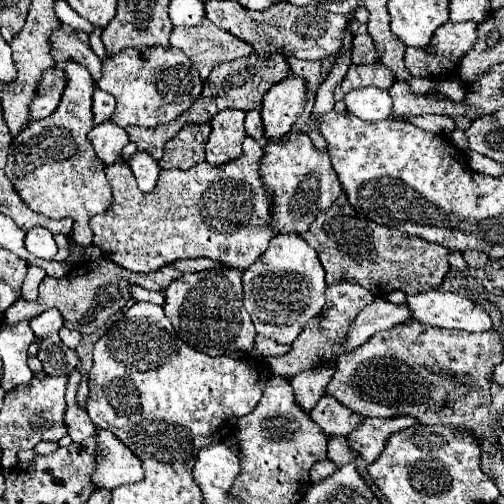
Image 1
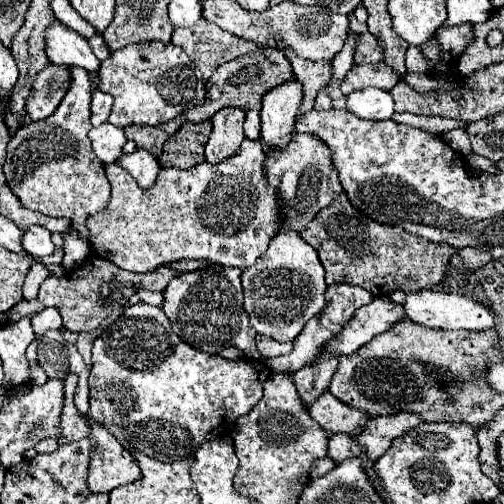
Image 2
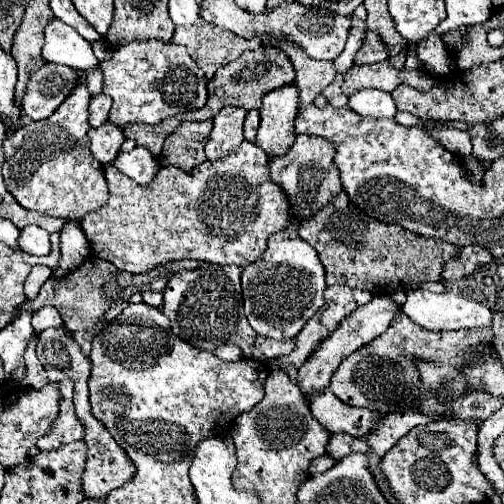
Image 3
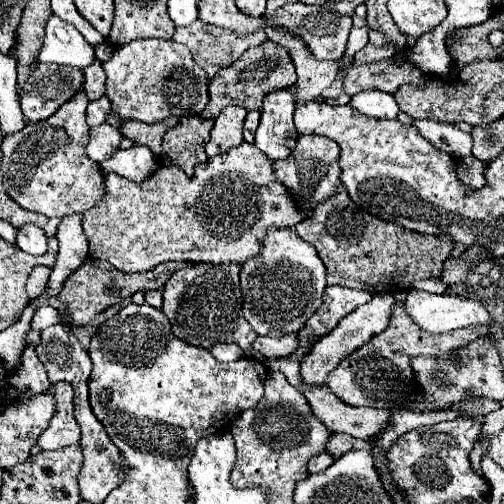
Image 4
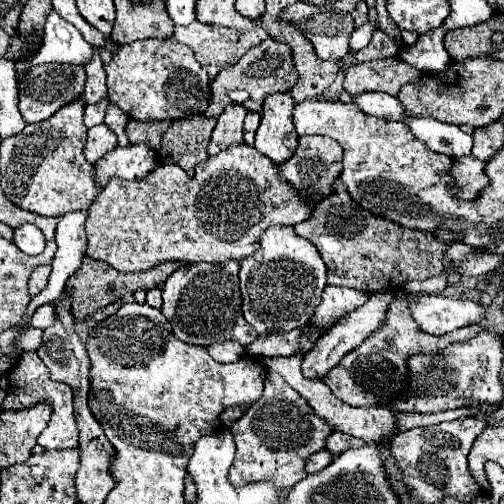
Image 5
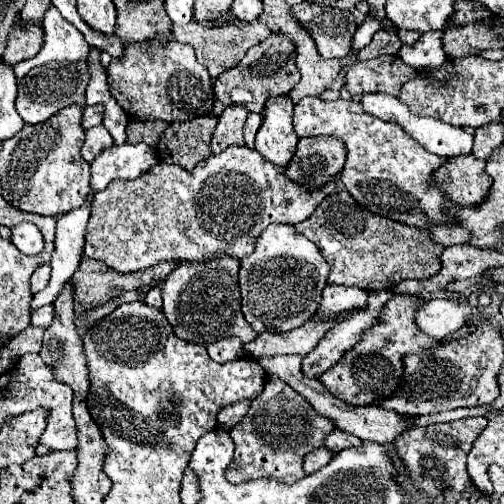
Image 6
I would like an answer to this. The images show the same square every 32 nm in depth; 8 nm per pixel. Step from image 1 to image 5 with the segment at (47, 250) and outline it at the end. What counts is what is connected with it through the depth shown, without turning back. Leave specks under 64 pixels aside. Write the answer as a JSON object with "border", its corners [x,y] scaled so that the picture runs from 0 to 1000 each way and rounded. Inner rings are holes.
{"border":[[[44,444],[40,452],[28,452],[28,472],[24,480],[48,500],[48,504],[79,504],[87,500],[91,476],[87,464],[79,460],[79,452],[71,452],[67,444]]]}

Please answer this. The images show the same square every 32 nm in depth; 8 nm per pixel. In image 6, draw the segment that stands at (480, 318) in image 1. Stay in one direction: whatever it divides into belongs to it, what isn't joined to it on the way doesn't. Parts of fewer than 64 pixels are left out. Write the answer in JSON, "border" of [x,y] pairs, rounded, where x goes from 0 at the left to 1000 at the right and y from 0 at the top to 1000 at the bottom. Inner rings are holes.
{"border":[[[861,591],[825,619],[825,647],[865,675],[881,675],[897,659],[913,655],[921,643],[944,635],[952,635],[952,619],[944,611],[901,595]]]}

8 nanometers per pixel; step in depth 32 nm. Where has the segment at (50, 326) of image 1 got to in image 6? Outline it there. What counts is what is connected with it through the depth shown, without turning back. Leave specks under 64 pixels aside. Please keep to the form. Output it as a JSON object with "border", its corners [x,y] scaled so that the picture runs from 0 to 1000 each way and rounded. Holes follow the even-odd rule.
{"border":[[[103,603],[83,607],[83,611],[75,611],[75,615],[63,619],[63,647],[95,651],[103,643],[103,631],[107,631],[107,607]]]}

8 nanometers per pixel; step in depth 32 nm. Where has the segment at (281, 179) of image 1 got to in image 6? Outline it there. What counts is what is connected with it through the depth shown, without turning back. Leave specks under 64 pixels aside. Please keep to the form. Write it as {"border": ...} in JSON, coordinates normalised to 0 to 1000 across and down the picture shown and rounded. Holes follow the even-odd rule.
{"border":[[[659,270],[595,274],[579,321],[563,333],[575,357],[607,373],[635,373],[675,345],[687,325],[683,282]]]}

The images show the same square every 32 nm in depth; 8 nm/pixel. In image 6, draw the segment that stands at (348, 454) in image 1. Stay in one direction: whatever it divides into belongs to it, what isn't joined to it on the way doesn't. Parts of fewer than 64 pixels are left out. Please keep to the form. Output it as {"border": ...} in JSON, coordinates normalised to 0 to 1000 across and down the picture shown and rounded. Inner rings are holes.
{"border":[[[663,849],[663,853],[643,869],[643,881],[647,881],[651,893],[659,893],[659,897],[667,901],[667,897],[675,897],[675,893],[683,893],[683,889],[714,885],[718,873],[706,869],[706,865],[698,865],[698,861],[690,861],[690,857],[683,857],[683,853]]]}

